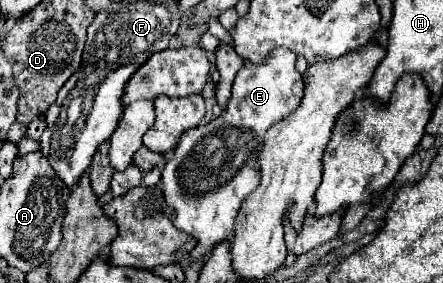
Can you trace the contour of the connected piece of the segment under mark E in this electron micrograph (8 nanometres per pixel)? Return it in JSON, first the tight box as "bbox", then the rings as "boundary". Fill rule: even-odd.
{"bbox":[162,48,304,264],"boundary":[[[284,48],[272,50],[264,62],[244,62],[238,70],[232,86],[232,98],[226,110],[204,126],[196,126],[186,130],[180,136],[180,142],[174,148],[174,158],[166,162],[162,170],[162,184],[164,184],[164,198],[176,210],[174,226],[190,234],[198,240],[196,248],[190,254],[180,254],[180,264],[190,264],[194,260],[202,260],[202,256],[212,250],[216,244],[228,240],[234,232],[234,220],[240,210],[242,200],[256,190],[256,182],[260,180],[260,170],[256,170],[256,158],[260,156],[260,146],[264,146],[264,134],[268,128],[282,120],[284,116],[292,114],[300,102],[300,94],[304,88],[302,74],[294,68],[296,54]]]}

